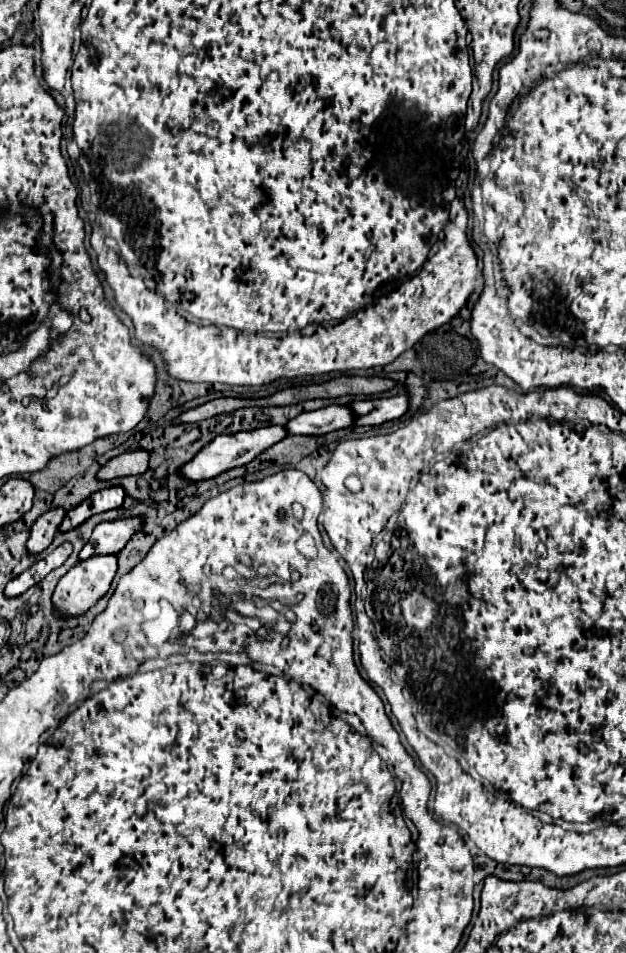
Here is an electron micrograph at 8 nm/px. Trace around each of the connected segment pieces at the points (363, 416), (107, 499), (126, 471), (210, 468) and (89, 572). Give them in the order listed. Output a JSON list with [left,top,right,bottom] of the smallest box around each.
[[351,396,409,426],[91,486,117,514],[97,448,149,480],[181,426,287,482],[53,554,117,616]]

